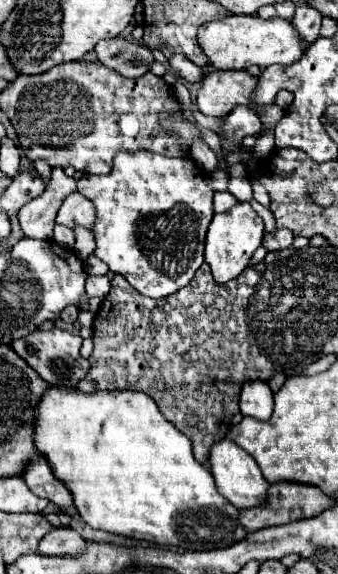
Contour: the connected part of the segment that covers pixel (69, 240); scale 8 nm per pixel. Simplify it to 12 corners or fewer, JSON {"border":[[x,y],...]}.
{"border":[[55,225],[53,241],[61,247],[75,245],[75,233],[69,227]]}

